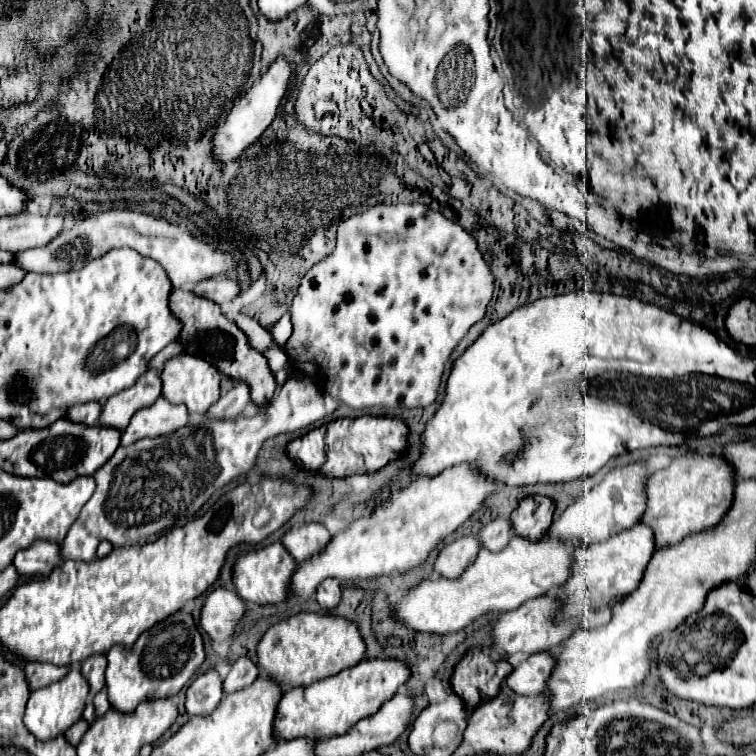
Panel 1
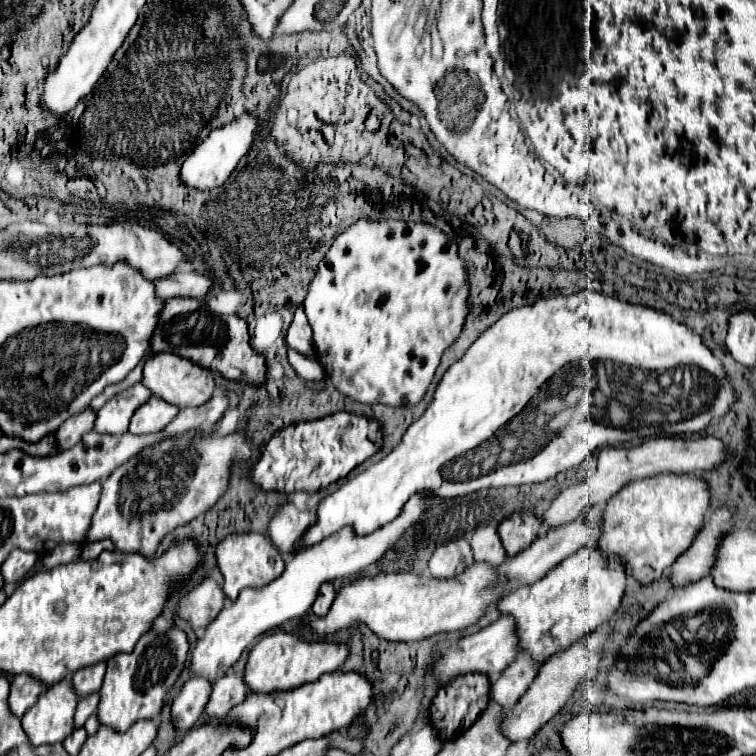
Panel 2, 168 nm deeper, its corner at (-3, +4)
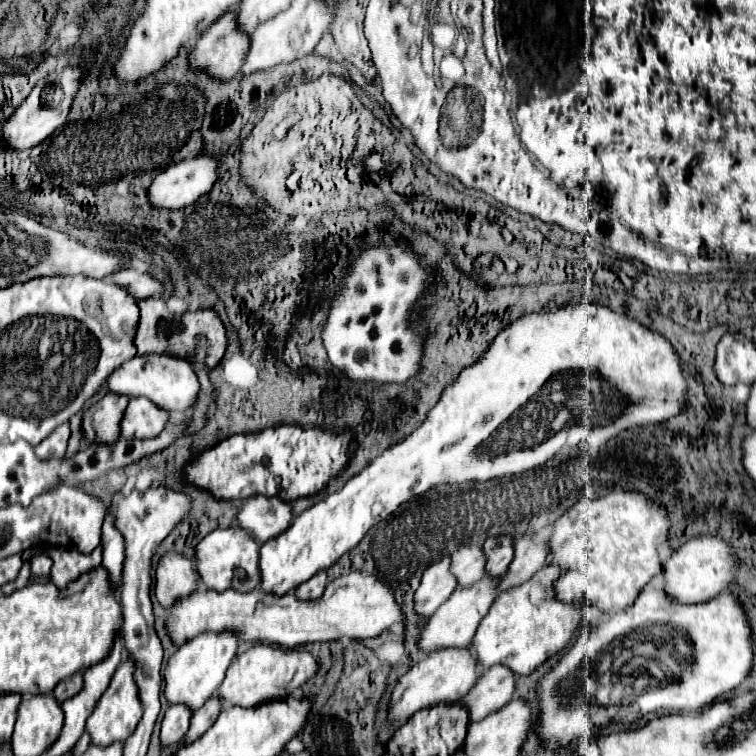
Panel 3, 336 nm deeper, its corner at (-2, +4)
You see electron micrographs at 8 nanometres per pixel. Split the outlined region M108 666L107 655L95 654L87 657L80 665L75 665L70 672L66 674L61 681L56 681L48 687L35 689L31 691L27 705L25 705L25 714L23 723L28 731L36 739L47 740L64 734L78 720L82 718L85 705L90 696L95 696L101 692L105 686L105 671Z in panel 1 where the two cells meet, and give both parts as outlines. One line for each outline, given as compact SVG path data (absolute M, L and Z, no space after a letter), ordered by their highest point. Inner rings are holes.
M95 654L87 657L80 666L81 676L89 684L89 694L95 696L105 686L105 671L108 666L107 655Z
M75 665L61 681L31 691L30 698L25 705L23 723L36 739L53 739L57 735L64 734L82 718L82 713L89 698L89 684L81 676L81 666Z

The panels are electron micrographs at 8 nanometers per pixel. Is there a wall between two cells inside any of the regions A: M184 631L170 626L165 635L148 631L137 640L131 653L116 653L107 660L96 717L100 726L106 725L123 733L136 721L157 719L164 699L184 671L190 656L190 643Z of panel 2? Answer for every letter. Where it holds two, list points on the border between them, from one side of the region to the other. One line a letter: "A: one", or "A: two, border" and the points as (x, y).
A: one

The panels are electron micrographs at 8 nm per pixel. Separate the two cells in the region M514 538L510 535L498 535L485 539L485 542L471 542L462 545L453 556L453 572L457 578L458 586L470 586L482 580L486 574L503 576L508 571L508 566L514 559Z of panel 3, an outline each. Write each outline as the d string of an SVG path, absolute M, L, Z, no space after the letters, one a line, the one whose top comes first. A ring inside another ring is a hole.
M498 535L485 539L483 550L486 555L486 572L493 576L503 576L514 559L514 538Z
M481 542L462 545L451 556L453 556L453 572L458 586L473 585L487 574L487 559Z

